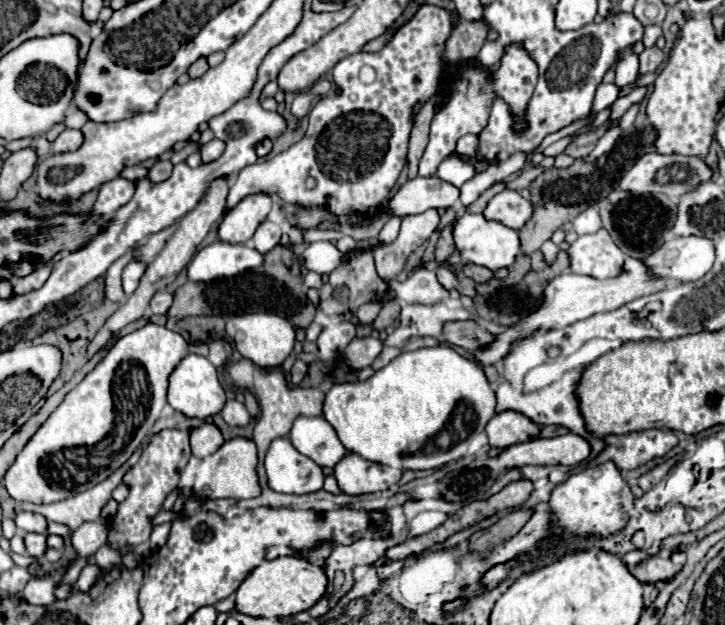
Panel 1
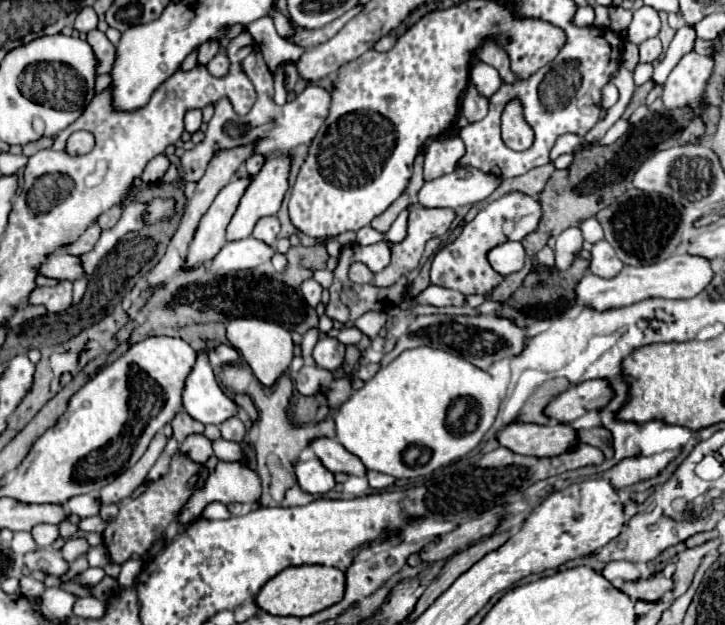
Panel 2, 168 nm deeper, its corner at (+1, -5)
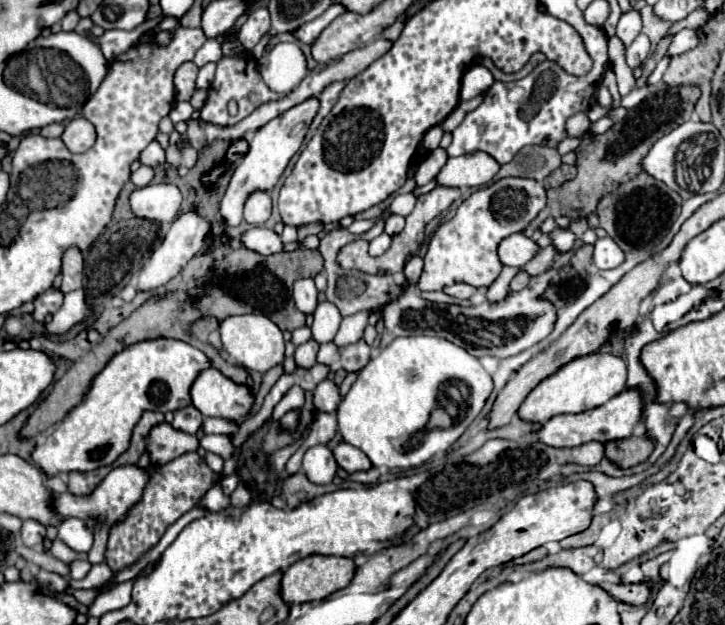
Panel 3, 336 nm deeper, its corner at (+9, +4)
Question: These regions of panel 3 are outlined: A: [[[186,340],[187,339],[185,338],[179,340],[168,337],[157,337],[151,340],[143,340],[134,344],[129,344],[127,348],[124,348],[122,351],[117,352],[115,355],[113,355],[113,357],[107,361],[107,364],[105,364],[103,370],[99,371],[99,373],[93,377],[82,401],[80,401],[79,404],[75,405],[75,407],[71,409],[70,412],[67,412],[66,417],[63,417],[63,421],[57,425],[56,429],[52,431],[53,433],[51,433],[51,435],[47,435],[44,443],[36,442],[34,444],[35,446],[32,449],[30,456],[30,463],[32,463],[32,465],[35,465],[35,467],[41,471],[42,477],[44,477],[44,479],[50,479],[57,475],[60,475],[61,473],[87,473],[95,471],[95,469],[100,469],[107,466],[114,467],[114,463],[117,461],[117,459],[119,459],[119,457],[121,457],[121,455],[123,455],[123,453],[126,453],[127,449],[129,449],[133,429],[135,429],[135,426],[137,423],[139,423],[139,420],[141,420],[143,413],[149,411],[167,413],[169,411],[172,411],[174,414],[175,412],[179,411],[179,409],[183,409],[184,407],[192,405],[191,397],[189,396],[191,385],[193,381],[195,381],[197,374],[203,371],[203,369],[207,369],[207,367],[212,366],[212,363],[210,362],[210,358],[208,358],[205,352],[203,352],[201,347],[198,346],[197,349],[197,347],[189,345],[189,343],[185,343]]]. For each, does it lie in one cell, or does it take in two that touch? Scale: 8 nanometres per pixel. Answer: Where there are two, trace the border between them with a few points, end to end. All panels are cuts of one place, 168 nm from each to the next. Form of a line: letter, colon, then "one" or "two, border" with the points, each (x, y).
A: one

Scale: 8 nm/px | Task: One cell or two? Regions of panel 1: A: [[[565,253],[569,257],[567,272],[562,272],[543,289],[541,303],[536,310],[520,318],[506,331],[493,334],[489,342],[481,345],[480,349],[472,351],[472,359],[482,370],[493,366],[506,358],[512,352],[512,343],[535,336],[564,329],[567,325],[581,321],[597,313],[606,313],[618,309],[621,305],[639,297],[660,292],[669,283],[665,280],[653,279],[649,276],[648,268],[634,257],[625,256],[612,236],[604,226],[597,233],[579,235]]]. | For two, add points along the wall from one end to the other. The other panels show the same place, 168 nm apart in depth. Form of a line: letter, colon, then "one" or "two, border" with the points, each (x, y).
A: two, border (626, 257), (619, 274), (607, 279), (597, 279), (584, 274), (568, 272)

